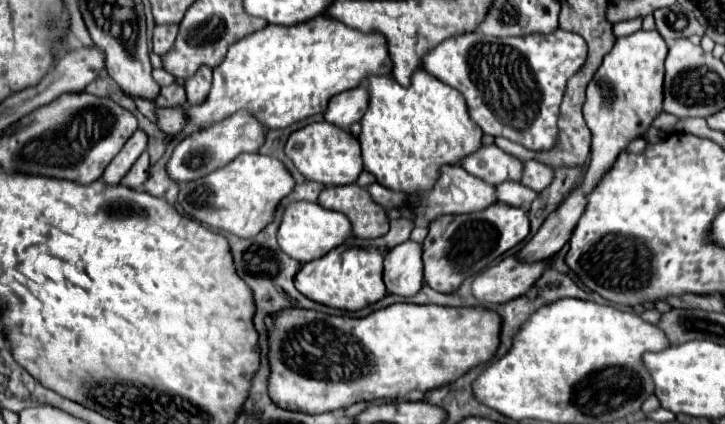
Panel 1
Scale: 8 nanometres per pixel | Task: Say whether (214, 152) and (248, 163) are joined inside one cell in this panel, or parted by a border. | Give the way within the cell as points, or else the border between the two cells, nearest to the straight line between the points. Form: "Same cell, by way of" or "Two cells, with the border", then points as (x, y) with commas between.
Two cells, with the border (180, 184), (199, 180), (211, 174), (214, 170), (227, 166), (232, 160), (235, 160), (242, 154), (259, 153)

